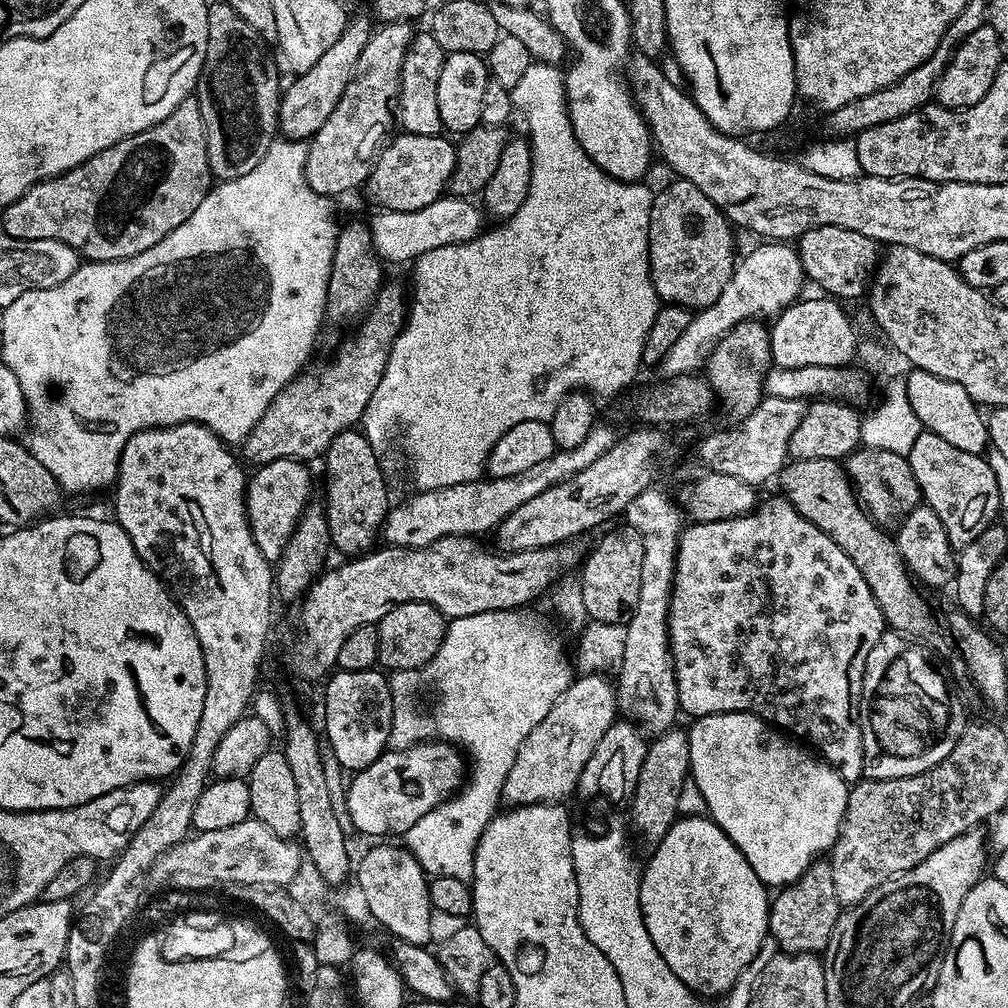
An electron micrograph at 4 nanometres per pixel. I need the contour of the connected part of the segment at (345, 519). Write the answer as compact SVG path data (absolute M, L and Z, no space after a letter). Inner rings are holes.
M349 430L338 434L330 442L322 457L328 471L328 485L324 488L324 517L328 520L328 538L333 549L337 548L348 558L357 558L373 551L388 517L388 484L380 469L381 457L377 456L363 431Z

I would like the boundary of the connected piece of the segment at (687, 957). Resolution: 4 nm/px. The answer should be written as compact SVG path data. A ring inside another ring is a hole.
M707 815L680 816L670 826L666 835L660 839L660 843L651 849L651 852L652 857L649 858L648 865L646 863L643 865L640 874L640 909L646 926L646 934L650 934L650 942L654 942L654 946L658 950L658 954L662 954L666 966L670 966L673 974L686 985L690 992L695 992L700 998L713 998L712 996L723 998L738 981L739 975L761 955L760 947L763 946L764 939L766 941L769 939L769 889L758 878L758 874L754 874L754 866L750 866L750 862L746 862L742 850L738 850L738 846L734 846L732 839Z

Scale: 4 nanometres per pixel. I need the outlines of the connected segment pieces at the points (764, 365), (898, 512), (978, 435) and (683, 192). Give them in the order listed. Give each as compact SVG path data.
M744 320L734 326L712 347L706 361L706 379L712 388L713 397L724 403L724 408L732 418L749 416L764 399L764 379L773 367L770 328L760 320Z
M861 446L846 457L843 466L860 503L881 528L895 529L915 508L921 507L920 487L910 470L907 455Z
M912 368L906 376L910 406L927 431L938 434L938 438L946 438L950 446L958 446L958 450L966 450L966 454L981 454L989 447L988 426L981 409L958 386L958 382L938 378L938 374L930 374L921 368Z
M679 178L673 181L652 198L648 227L648 269L652 275L652 289L664 304L676 304L689 310L709 308L718 302L718 294L726 290L726 282L730 282L732 270L738 263L737 257L732 257L734 228L728 217L702 194L702 190L698 190L698 186L694 186L694 182Z

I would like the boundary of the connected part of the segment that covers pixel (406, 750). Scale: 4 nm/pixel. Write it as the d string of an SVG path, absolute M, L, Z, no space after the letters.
M421 742L385 751L370 766L355 773L348 784L344 804L352 824L364 836L396 838L408 832L422 814L456 795L466 780L466 760L451 742Z

